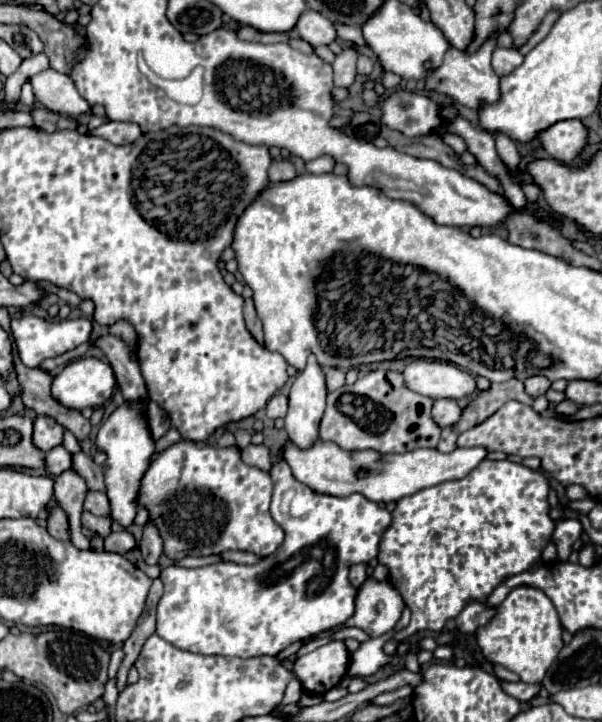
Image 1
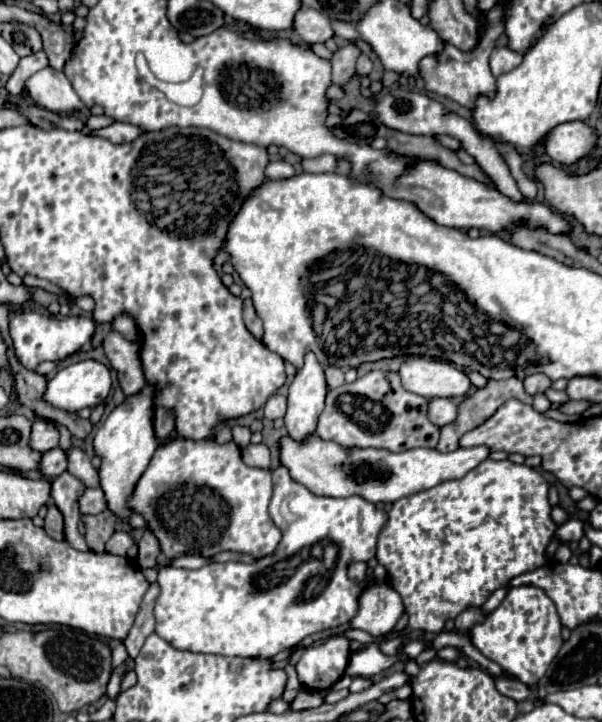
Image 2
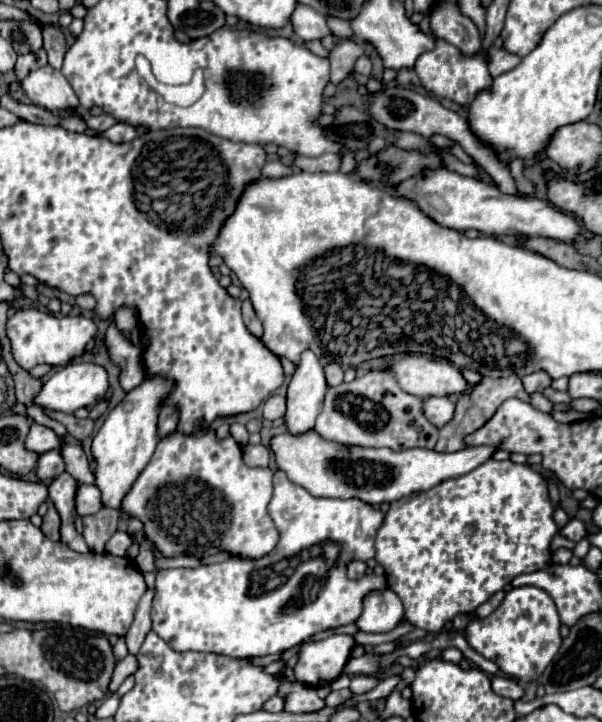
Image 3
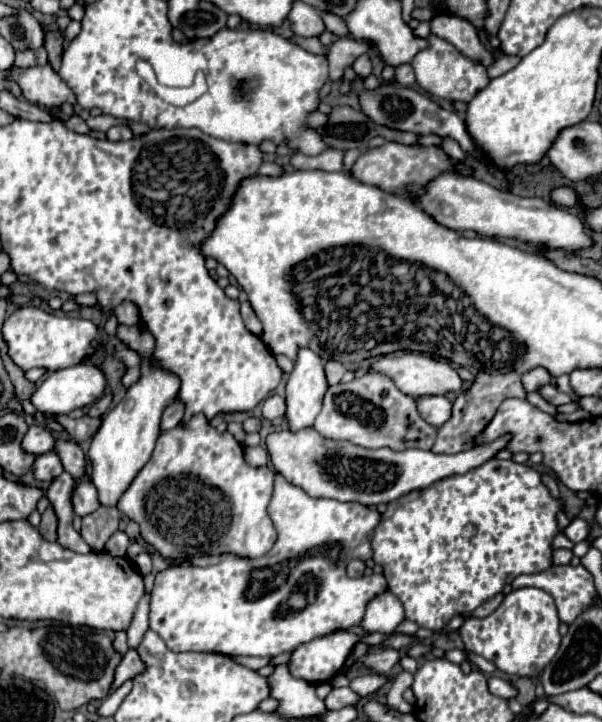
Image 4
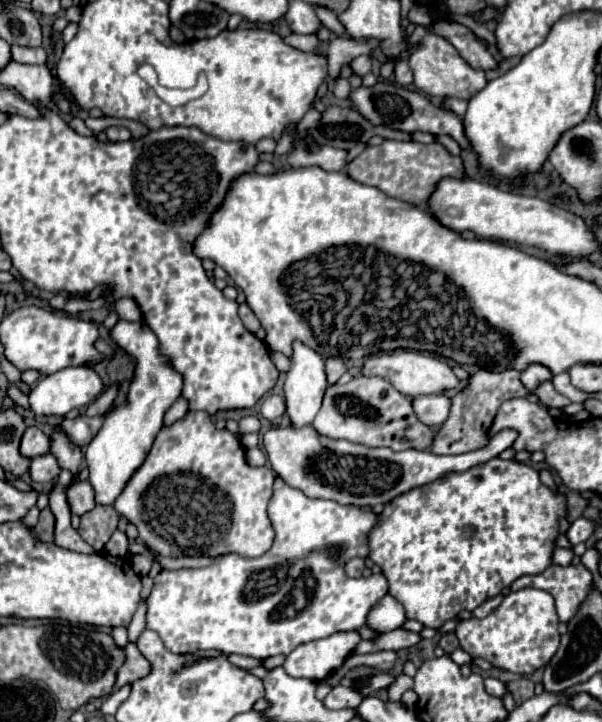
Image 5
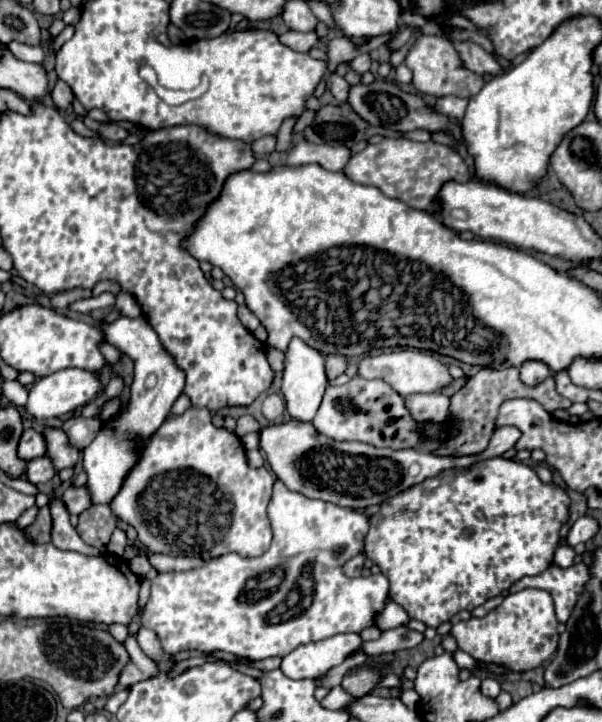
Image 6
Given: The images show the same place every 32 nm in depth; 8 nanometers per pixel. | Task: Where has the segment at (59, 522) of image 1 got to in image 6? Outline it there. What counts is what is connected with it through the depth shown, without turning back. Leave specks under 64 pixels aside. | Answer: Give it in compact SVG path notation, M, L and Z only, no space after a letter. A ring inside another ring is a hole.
M44 506L38 512L38 518L32 526L24 528L24 532L36 542L36 544L46 544L50 542L50 534L52 534L52 516L50 516L50 508Z

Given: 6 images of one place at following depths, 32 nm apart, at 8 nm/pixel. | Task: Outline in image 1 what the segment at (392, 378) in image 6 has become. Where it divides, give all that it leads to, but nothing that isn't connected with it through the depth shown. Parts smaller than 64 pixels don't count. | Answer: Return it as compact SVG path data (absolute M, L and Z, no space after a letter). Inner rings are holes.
M410 360L404 378L408 388L420 392L422 396L438 398L468 398L478 392L476 380L466 370L460 370L456 364L442 360Z

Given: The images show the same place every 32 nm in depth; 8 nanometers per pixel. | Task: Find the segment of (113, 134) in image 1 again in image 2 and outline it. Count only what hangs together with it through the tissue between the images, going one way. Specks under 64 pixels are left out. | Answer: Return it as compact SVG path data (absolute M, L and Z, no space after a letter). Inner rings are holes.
M112 122L110 126L94 130L92 134L102 136L110 140L112 144L124 144L124 142L134 142L140 136L140 128L134 124L126 124L126 122Z

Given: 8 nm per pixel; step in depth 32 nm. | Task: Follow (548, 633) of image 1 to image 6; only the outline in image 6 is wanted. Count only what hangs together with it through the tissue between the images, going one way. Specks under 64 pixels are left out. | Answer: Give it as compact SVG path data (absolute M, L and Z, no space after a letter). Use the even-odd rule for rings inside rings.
M524 588L516 594L508 594L498 608L484 618L460 620L452 626L450 634L456 638L458 648L484 660L488 664L504 666L512 672L530 672L542 666L558 648L558 620L554 612L554 600L546 590Z

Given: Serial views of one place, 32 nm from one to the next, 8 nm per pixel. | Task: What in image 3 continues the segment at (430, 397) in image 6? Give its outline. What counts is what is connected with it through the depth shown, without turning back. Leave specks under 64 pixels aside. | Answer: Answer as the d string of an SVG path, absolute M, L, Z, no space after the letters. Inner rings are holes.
M426 398L424 400L424 412L428 416L428 422L442 428L454 418L454 402L450 398Z

